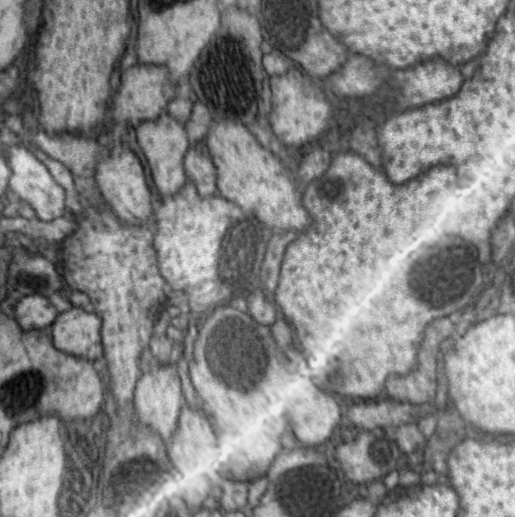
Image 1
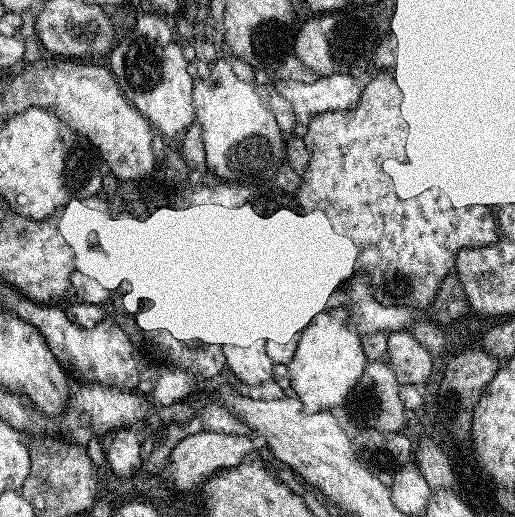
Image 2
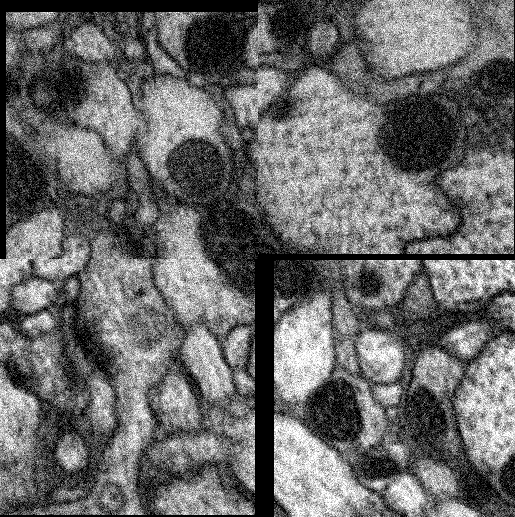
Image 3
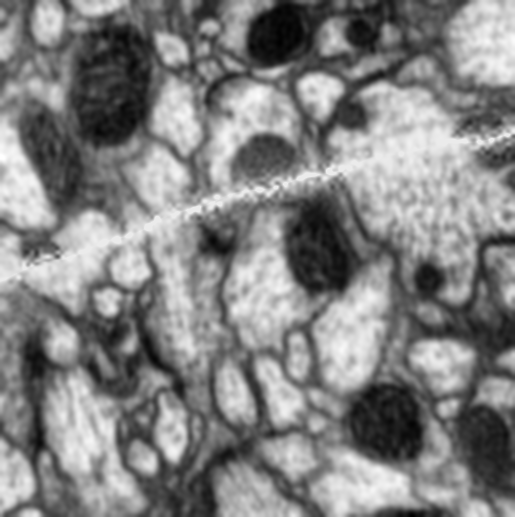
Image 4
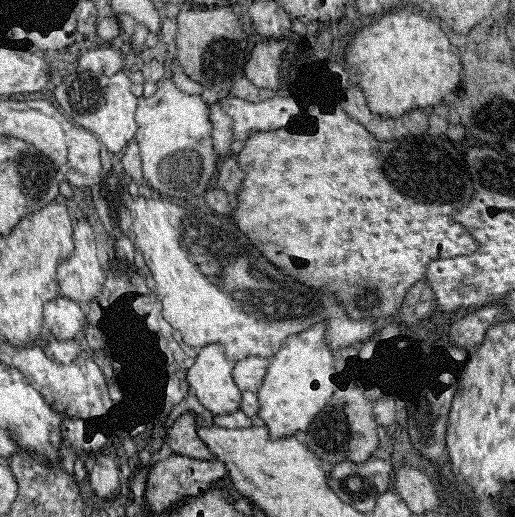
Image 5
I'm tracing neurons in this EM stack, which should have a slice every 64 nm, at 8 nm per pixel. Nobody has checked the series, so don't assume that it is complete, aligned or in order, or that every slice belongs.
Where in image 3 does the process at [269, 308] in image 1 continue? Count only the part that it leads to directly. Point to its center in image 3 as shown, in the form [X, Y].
[249, 184]

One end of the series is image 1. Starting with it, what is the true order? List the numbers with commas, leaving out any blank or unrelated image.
1, 4, 3, 5, 2

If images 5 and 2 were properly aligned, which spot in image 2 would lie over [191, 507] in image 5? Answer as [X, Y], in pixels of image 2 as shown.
[225, 477]

